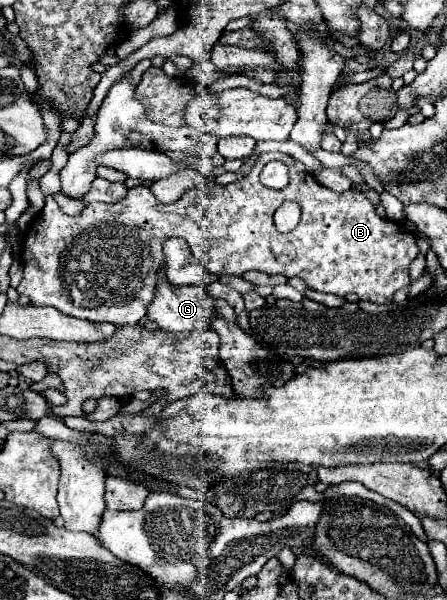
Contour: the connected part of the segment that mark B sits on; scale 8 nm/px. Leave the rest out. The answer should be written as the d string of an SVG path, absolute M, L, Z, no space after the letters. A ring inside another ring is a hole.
M265 152L241 182L227 186L208 183L199 188L191 188L173 204L159 204L149 188L137 186L131 188L127 196L115 204L93 202L87 204L79 216L67 216L61 212L55 198L45 194L45 208L33 220L21 242L21 260L25 270L17 292L25 294L33 306L53 306L73 318L133 326L145 316L147 306L155 296L159 272L167 264L163 242L171 236L183 238L191 246L195 258L213 276L243 276L247 270L259 270L271 276L283 274L287 278L299 276L311 290L337 296L353 292L359 296L359 300L377 304L389 304L393 300L393 294L409 284L409 264L419 254L415 236L401 224L379 218L373 204L363 196L363 192L351 188L343 194L337 194L321 186L309 172L299 172L291 156L281 152ZM271 160L281 160L289 168L289 184L283 190L271 190L260 181L263 166ZM219 190L225 192L225 198L215 198L215 192ZM285 200L297 200L303 210L299 226L289 234L277 232L273 224L273 212Z

